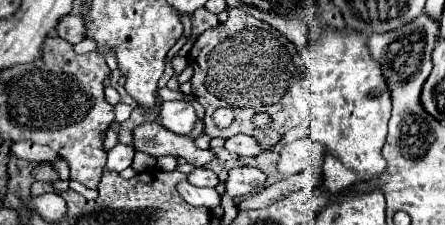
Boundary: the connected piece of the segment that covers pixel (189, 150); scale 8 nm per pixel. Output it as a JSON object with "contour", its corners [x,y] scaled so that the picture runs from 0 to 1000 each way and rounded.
{"contour":[[[351,538],[324,547],[310,573],[301,573],[301,653],[333,689],[413,698],[422,724],[440,742],[463,742],[481,707],[481,680],[472,662],[445,662],[427,609],[396,600],[355,556]]]}

